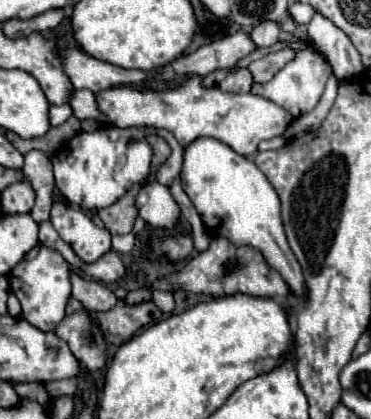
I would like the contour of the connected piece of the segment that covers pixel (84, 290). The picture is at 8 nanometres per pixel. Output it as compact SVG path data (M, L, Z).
M71 271L71 295L83 303L87 311L109 311L117 305L117 297L105 285L97 281L87 281Z

